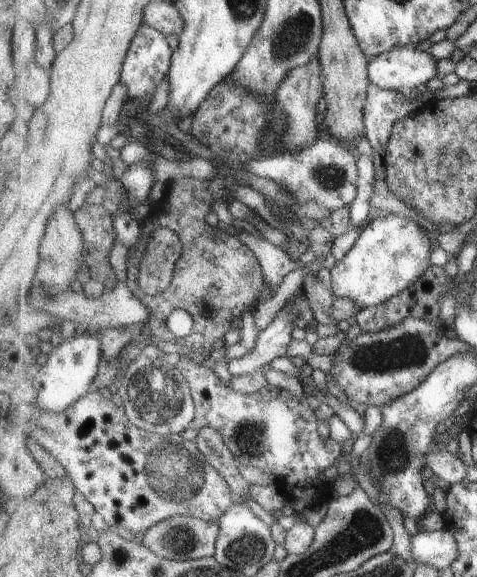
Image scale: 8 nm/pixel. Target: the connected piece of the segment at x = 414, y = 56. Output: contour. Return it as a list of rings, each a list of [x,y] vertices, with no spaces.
[[[401,47],[372,58],[370,77],[381,88],[420,90],[429,80],[437,78],[439,61],[427,51]]]

